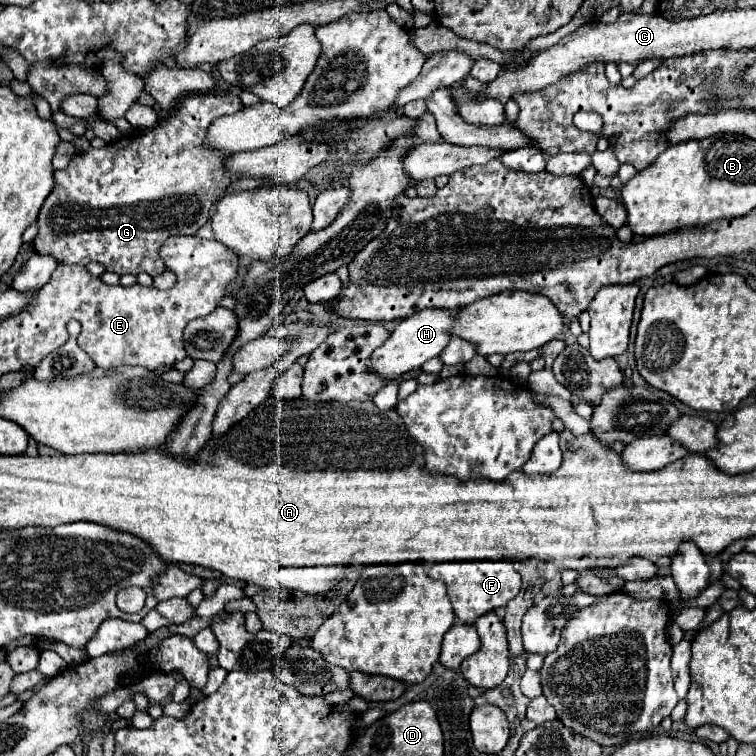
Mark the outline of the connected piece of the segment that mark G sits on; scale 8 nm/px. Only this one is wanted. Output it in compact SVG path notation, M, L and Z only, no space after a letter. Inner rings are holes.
M197 94L197 96L187 96L179 108L175 110L175 114L171 114L167 120L163 120L159 126L151 128L151 130L145 130L141 134L135 134L135 136L123 136L119 140L115 140L113 144L107 144L103 148L91 148L89 152L85 154L75 154L73 160L69 162L69 166L65 170L57 170L55 172L55 188L53 192L49 194L49 198L45 200L41 212L39 212L39 218L37 218L37 236L33 240L33 248L37 254L51 254L57 258L57 262L63 262L63 264L89 264L89 262L97 262L101 264L107 272L117 272L119 276L123 274L141 274L141 272L147 272L149 276L157 276L161 274L165 268L165 262L161 260L159 256L159 248L163 246L163 242L169 238L169 236L181 236L181 234L195 234L211 216L211 206L213 202L219 198L219 194L231 184L235 182L237 178L229 176L223 172L223 156L219 156L217 152L211 152L211 150L205 150L203 148L203 142L205 142L205 132L207 132L207 126L219 118L219 116L225 116L225 114L235 114L241 110L241 100L239 96L233 96L233 94Z

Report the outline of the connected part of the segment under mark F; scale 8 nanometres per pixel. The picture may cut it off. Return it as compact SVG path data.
M473 560L473 562L453 562L453 572L443 576L447 584L447 594L453 602L455 616L473 624L479 616L505 606L521 590L521 576L509 560Z

